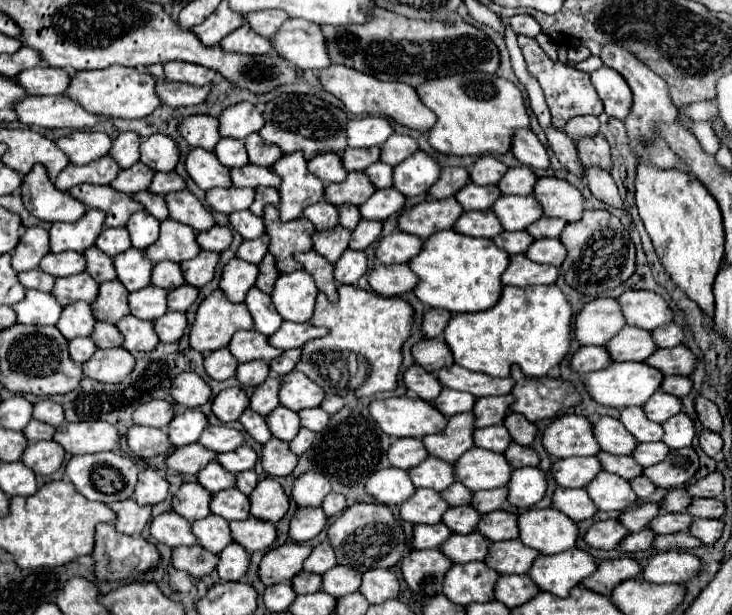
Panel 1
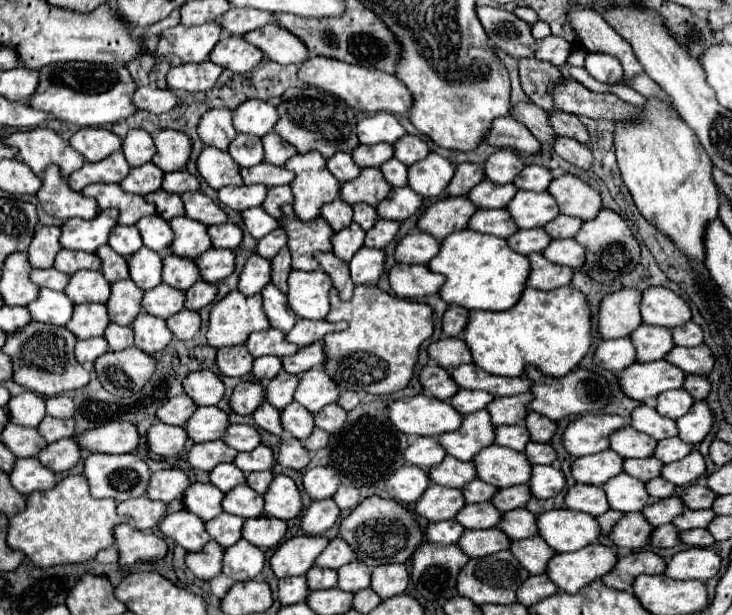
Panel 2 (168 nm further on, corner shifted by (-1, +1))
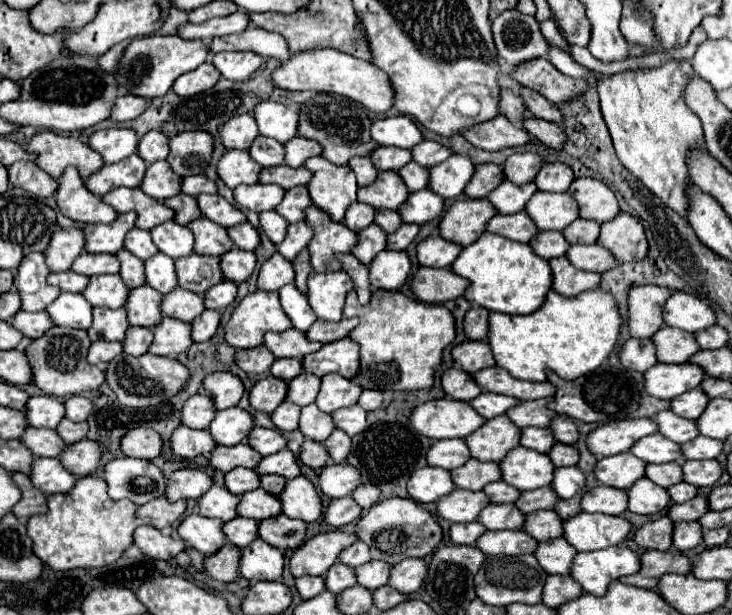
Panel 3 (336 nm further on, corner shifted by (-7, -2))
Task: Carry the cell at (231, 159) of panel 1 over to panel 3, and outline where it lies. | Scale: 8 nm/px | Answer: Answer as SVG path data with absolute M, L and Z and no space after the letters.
M256 136L252 146L248 148L252 160L264 168L268 166L278 166L284 162L284 148L278 140L272 138L264 138L264 136Z

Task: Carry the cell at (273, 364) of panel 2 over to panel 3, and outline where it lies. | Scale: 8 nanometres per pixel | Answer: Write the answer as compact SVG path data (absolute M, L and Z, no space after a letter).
M280 358L280 360L274 360L274 364L270 366L270 374L276 378L282 378L284 382L290 382L300 372L302 372L302 362L298 358Z

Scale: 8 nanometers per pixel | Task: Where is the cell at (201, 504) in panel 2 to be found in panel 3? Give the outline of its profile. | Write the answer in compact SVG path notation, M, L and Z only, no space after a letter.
M212 486L200 500L198 500L198 512L206 518L218 518L218 520L232 520L236 518L236 504L238 496L230 494L224 486Z

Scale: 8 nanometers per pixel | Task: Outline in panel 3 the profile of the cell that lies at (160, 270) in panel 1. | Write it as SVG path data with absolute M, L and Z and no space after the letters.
M200 254L178 258L176 276L178 276L178 284L188 284L182 288L198 294L204 294L206 290L192 290L192 288L210 288L224 278L220 270L220 260L214 256L200 256Z

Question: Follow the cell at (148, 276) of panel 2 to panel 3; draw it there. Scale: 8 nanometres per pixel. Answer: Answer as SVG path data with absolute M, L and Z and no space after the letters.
M162 252L148 258L144 262L144 270L146 270L146 284L156 288L160 294L168 294L178 286L174 274L174 260Z

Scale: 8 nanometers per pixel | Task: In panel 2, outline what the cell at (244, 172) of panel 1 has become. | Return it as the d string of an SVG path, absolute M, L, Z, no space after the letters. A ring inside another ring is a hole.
M264 161L264 163L258 163L258 165L250 167L250 169L242 169L242 177L244 177L246 185L250 185L250 183L262 183L266 187L274 187L274 185L292 183L294 173L288 171L286 167L278 167L278 165L272 165L272 163ZM254 179L262 179L262 181L254 181Z

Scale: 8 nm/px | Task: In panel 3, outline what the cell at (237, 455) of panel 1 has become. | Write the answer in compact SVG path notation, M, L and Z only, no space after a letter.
M284 448L276 454L270 454L270 456L264 456L256 468L256 474L280 474L284 476L286 480L292 480L300 474L300 466L294 458L294 454Z

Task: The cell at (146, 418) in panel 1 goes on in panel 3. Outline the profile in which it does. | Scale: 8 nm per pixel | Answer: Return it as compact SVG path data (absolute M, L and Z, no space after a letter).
M196 394L196 396L190 396L182 406L182 424L188 428L204 430L214 420L214 414L216 414L216 408L210 396Z

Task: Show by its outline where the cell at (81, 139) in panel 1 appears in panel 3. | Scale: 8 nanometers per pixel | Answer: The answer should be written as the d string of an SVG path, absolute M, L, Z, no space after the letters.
M108 128L94 132L88 146L104 158L104 164L114 164L136 152L138 136L128 128Z

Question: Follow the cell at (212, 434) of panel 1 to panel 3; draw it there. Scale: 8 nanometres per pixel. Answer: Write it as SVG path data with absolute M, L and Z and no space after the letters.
M254 426L248 434L248 444L252 448L256 448L256 452L260 452L262 456L268 456L268 454L282 450L286 446L286 440L282 438L282 434L278 430Z

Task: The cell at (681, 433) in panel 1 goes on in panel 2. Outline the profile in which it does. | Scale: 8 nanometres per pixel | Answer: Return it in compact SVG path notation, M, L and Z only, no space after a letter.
M696 401L694 407L676 423L678 423L678 431L680 431L678 435L682 437L682 441L690 441L698 445L714 425L714 411L708 407L706 401Z

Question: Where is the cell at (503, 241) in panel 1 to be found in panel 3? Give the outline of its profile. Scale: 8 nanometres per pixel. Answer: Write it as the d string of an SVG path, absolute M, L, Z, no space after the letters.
M538 232L532 240L530 240L532 250L538 252L540 258L556 258L556 256L564 256L566 250L570 248L570 244L564 240L562 232Z

